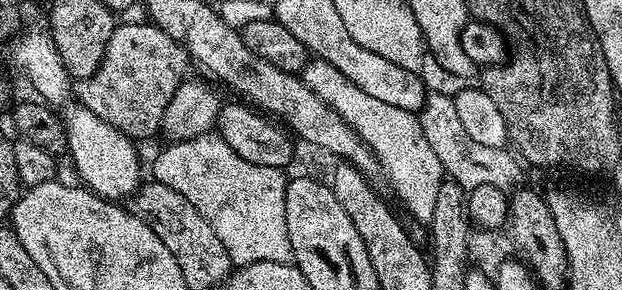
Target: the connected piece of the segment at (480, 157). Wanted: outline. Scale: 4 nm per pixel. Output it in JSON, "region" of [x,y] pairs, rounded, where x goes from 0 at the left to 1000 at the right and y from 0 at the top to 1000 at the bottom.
{"region":[[[693,317],[672,407],[680,466],[691,493],[709,572],[741,645],[757,655],[772,638],[791,634],[802,645],[817,638],[815,648],[823,652],[844,628],[834,562],[815,524],[815,510],[783,507],[756,479],[738,414],[730,345],[722,324],[717,331],[711,321]]]}

